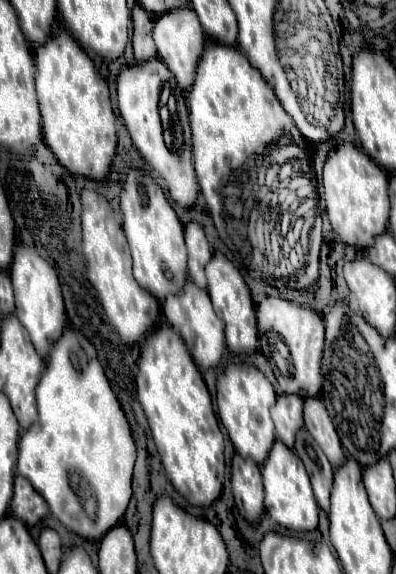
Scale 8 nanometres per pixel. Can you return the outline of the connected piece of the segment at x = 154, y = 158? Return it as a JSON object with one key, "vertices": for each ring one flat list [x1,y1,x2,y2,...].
{"vertices":[[157,58,139,62,135,66,125,66,117,76,117,104,135,148,145,158,145,169,151,172,153,179,165,190,170,200,181,206,193,206,199,196,199,184,193,168,189,140,183,144,179,152,169,150,163,140,163,128,159,118,159,94,163,84,171,76,173,74,169,72,169,68]]}

